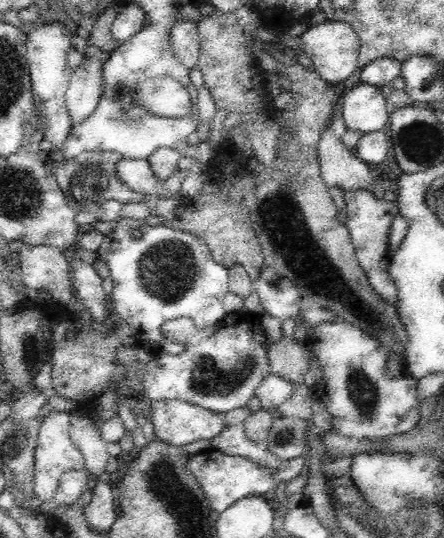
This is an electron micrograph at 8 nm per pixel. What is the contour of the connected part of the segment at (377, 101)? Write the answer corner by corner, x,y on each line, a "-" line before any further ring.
360,83
343,95
342,116
347,129
363,133
387,129
390,113
382,89

